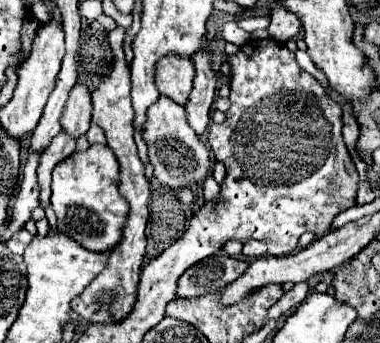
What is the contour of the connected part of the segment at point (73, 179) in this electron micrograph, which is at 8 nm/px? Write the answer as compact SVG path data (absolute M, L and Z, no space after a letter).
M92 145L60 161L52 171L52 207L58 217L58 231L96 253L114 249L122 241L122 229L130 211L118 185L120 165L106 145Z

